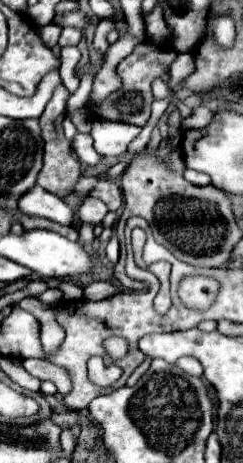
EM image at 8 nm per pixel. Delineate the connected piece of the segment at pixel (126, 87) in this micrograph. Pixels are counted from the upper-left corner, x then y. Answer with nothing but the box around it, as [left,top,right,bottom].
[92,42,176,126]

